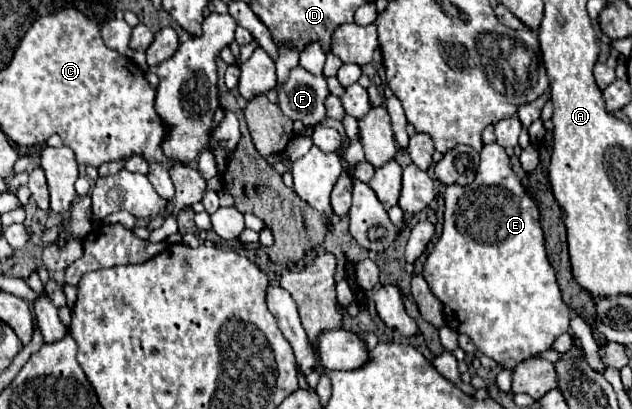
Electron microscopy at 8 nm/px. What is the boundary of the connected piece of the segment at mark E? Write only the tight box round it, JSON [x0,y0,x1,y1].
[424,143,570,369]

